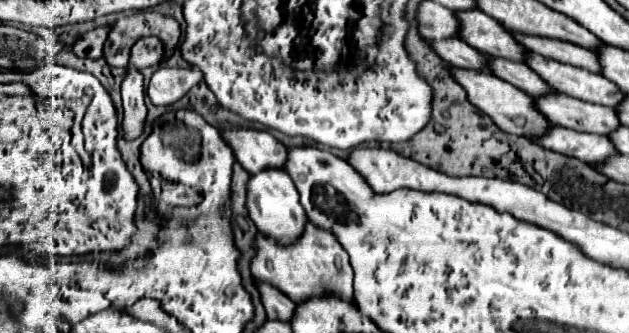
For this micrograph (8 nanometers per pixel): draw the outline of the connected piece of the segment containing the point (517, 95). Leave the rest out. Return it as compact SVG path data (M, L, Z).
M452 66L450 76L466 90L468 102L474 104L486 116L490 116L494 120L494 124L498 128L502 128L504 132L518 134L518 136L540 136L540 132L546 130L546 126L550 126L546 122L546 118L534 108L534 100L526 92L514 88L512 84L506 84L504 80L498 80L494 74Z

